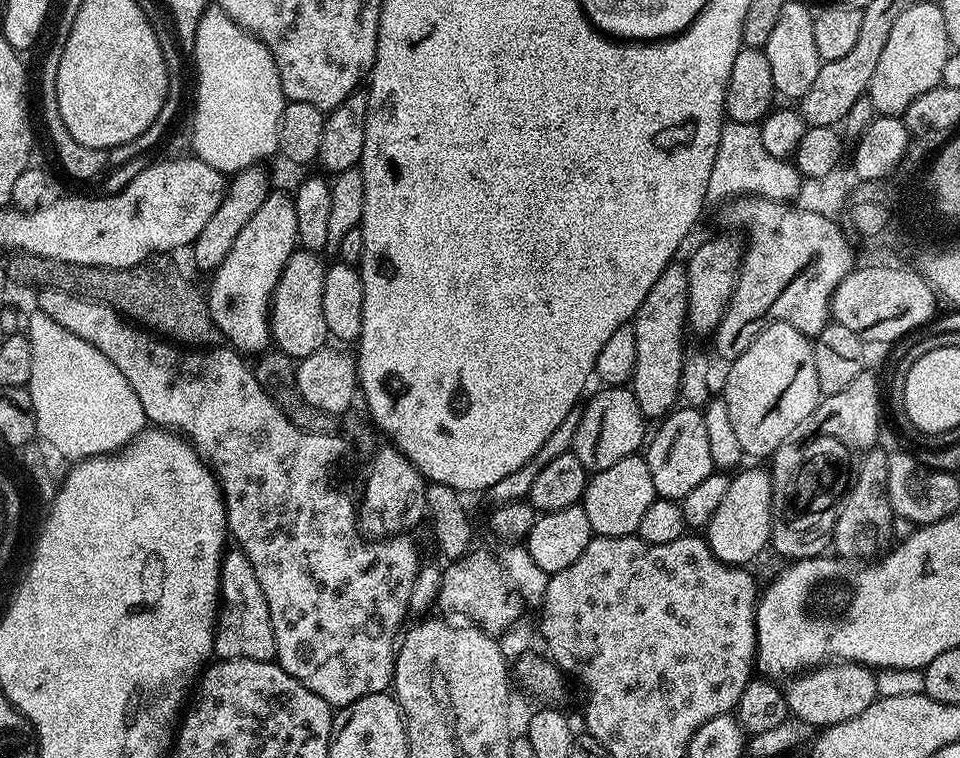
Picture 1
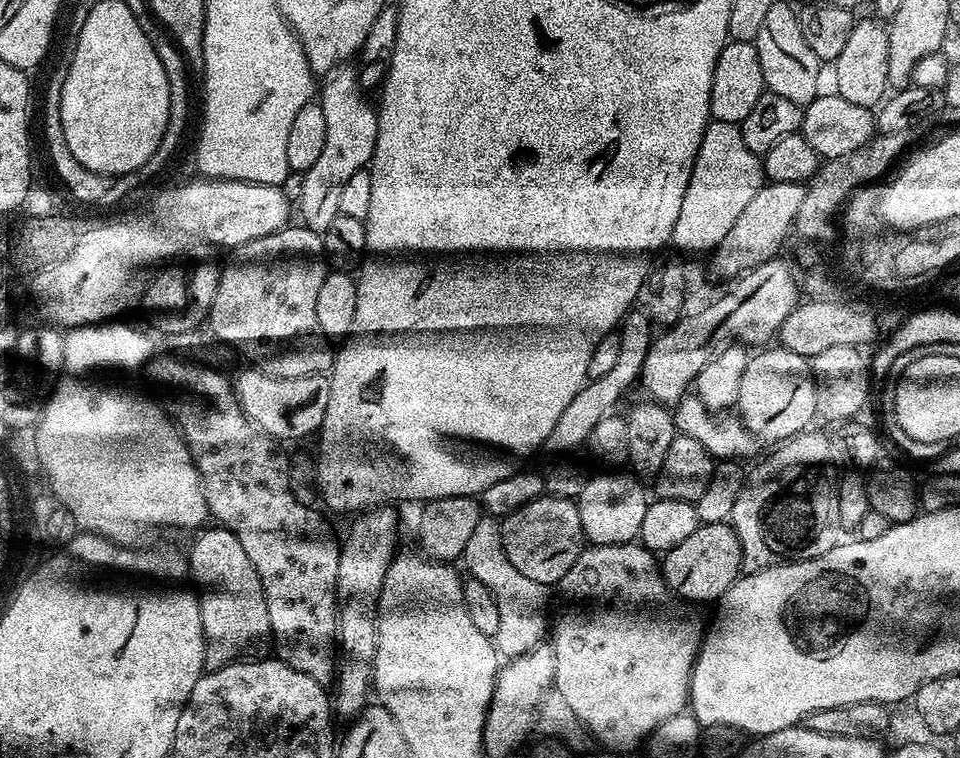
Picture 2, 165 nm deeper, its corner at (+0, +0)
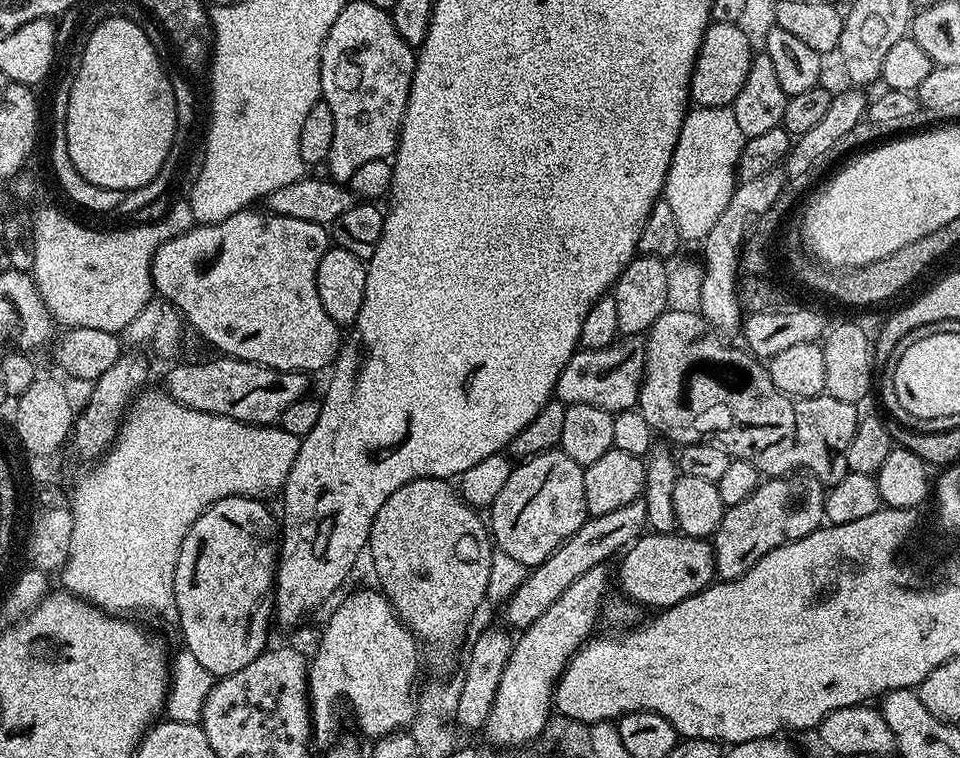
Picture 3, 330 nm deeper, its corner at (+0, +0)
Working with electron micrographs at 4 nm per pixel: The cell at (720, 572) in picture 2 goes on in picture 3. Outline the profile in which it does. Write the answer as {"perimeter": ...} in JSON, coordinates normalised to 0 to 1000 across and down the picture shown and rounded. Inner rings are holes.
{"perimeter":[[[679,702],[666,708],[649,730],[646,770],[655,793],[676,797],[679,805],[691,805],[727,784],[743,769],[746,760],[746,730],[736,711],[728,707]]]}

